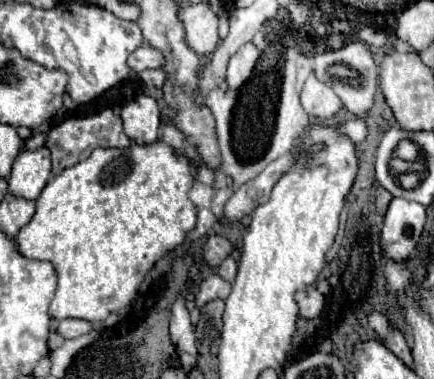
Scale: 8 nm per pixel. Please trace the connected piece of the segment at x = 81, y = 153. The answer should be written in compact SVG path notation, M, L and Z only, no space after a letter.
M111 108L87 118L67 118L61 124L53 126L45 138L45 148L51 152L53 174L61 174L65 168L77 164L79 160L85 160L95 148L129 148L129 146L131 146L131 140L123 132L121 118Z

